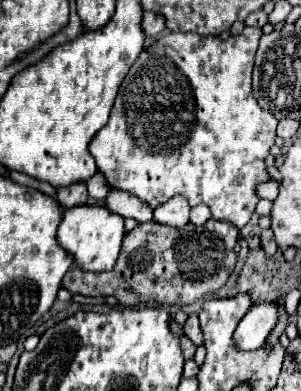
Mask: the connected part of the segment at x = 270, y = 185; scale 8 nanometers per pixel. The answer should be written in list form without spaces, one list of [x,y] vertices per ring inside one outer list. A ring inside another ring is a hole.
[[[268,180],[268,182],[258,184],[258,186],[256,186],[256,194],[258,194],[258,198],[274,200],[276,194],[278,194],[278,182],[276,182],[276,180]]]

